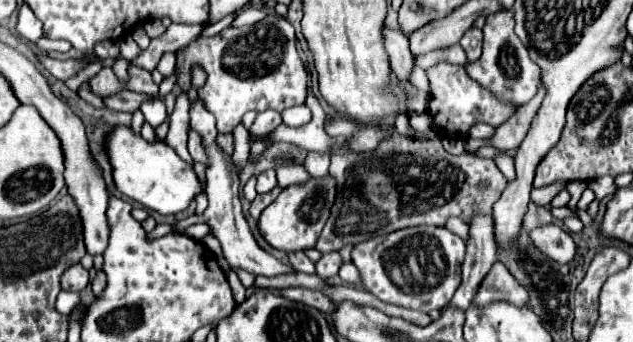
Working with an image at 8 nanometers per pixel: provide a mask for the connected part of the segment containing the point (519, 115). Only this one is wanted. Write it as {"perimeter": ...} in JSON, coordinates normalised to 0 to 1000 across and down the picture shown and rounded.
{"perimeter":[[[855,249],[848,278],[833,301],[833,307],[823,307],[814,336],[807,348],[801,348],[801,360],[788,365],[779,389],[779,401],[773,406],[744,406],[738,401],[735,406],[735,436],[741,447],[750,447],[757,430],[763,424],[776,424],[776,430],[785,430],[785,436],[810,436],[810,430],[820,430],[820,418],[829,406],[833,383],[836,383],[836,365],[839,365],[839,348],[845,342],[855,295],[861,284],[861,254]]]}

